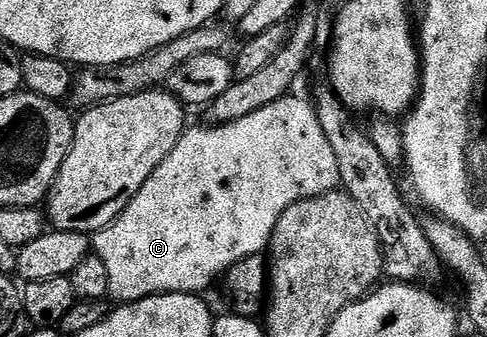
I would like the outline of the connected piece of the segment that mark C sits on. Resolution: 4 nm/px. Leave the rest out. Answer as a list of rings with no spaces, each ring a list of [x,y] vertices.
[[[284,97],[273,101],[273,105],[265,105],[265,109],[257,109],[257,113],[249,113],[249,117],[241,117],[232,123],[218,125],[192,126],[184,130],[183,136],[177,141],[177,145],[161,161],[161,165],[152,173],[145,185],[129,201],[127,208],[113,220],[105,229],[94,232],[93,253],[105,264],[105,270],[109,273],[109,296],[116,304],[136,303],[142,299],[148,299],[154,295],[199,295],[214,281],[222,276],[235,263],[239,263],[250,255],[263,255],[268,250],[271,235],[275,232],[277,221],[281,221],[281,213],[289,209],[302,199],[312,199],[318,195],[324,195],[336,190],[340,186],[339,170],[337,169],[337,157],[333,157],[333,149],[325,138],[321,125],[315,119],[315,108],[310,102],[303,99],[291,99]]]

